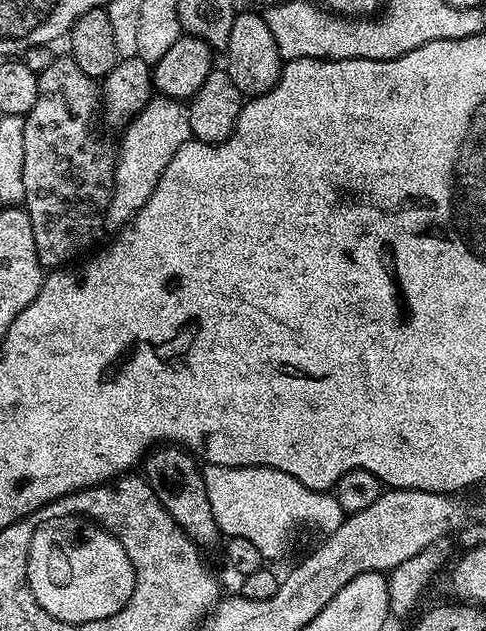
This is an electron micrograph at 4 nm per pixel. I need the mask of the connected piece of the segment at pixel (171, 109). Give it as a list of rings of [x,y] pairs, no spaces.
[[[151,97],[125,128],[123,144],[117,147],[115,180],[105,220],[106,226],[112,229],[124,227],[138,213],[141,205],[149,201],[153,189],[157,189],[161,173],[165,173],[165,165],[173,161],[173,153],[192,138],[187,103],[166,97]]]

